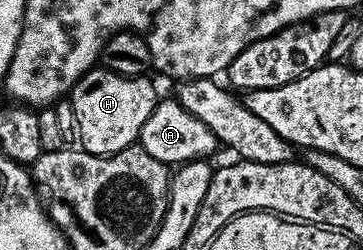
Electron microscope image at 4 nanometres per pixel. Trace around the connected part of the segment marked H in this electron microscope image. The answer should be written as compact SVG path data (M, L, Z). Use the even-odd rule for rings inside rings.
M93 67L80 77L70 91L69 100L75 112L77 141L83 152L109 157L138 142L141 127L145 127L145 119L153 115L157 104L151 80L150 76L122 77L102 67Z

